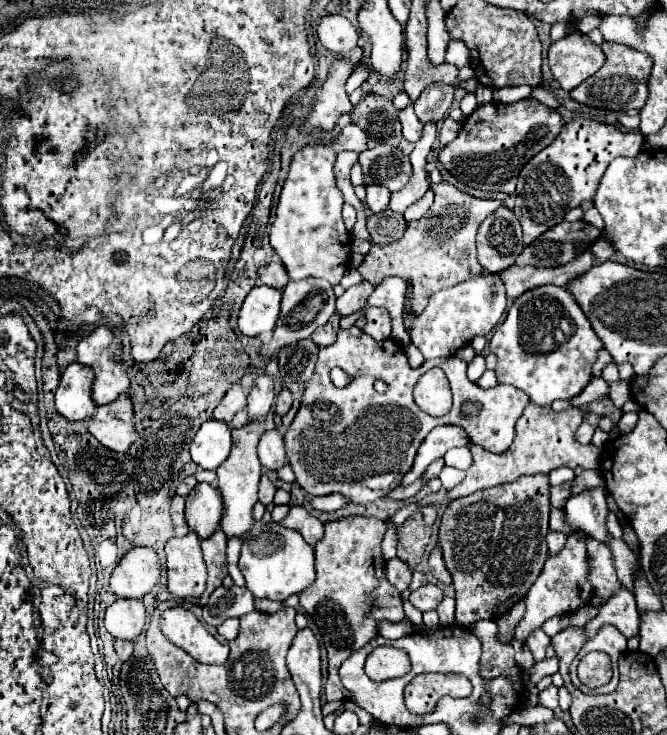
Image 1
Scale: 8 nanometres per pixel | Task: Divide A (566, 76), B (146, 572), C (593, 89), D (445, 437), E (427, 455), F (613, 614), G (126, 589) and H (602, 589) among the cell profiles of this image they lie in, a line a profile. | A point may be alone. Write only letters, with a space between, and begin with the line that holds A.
A
B G
C
D E
F
H

